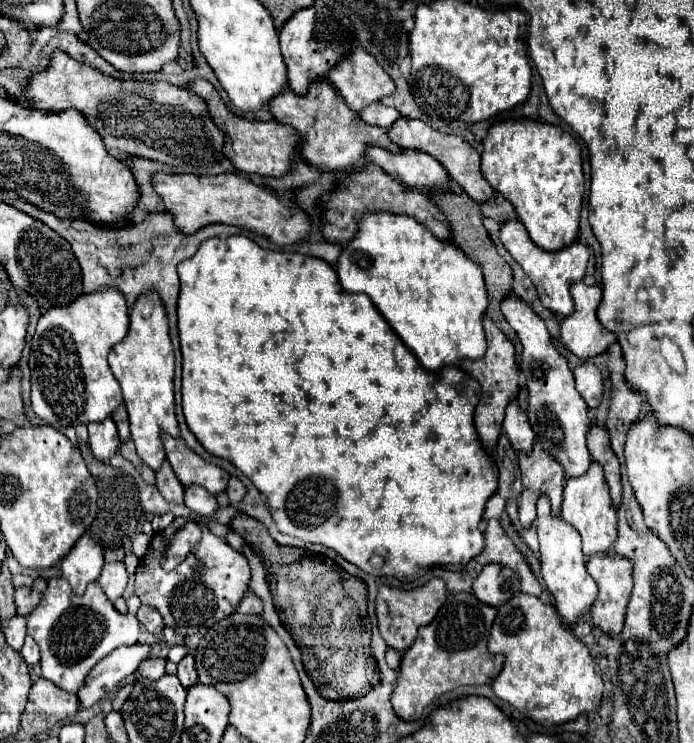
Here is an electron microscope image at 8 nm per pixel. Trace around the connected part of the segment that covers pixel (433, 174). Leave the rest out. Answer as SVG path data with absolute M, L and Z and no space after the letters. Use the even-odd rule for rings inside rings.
M367 145L367 159L379 165L397 181L411 185L411 187L431 187L431 185L447 185L447 171L439 161L423 151L407 151L401 149L399 153L391 153L377 145Z

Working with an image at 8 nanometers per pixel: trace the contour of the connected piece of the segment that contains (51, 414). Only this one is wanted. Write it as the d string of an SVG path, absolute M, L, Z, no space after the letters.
M97 289L95 293L83 293L83 297L77 297L75 301L71 301L71 305L59 305L57 309L45 311L39 317L37 331L31 339L29 367L31 367L31 387L33 387L31 391L33 411L51 427L57 429L69 425L73 427L87 425L91 421L103 421L105 417L109 417L111 411L117 405L121 405L123 397L121 397L121 387L107 365L107 353L117 341L121 341L127 335L127 331L129 331L127 305L123 293L119 293L117 289Z

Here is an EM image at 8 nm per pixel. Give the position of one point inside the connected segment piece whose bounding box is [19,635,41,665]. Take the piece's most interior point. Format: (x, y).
(30, 652)

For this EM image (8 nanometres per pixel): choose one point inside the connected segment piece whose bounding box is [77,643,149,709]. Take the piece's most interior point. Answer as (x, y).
(106, 676)

